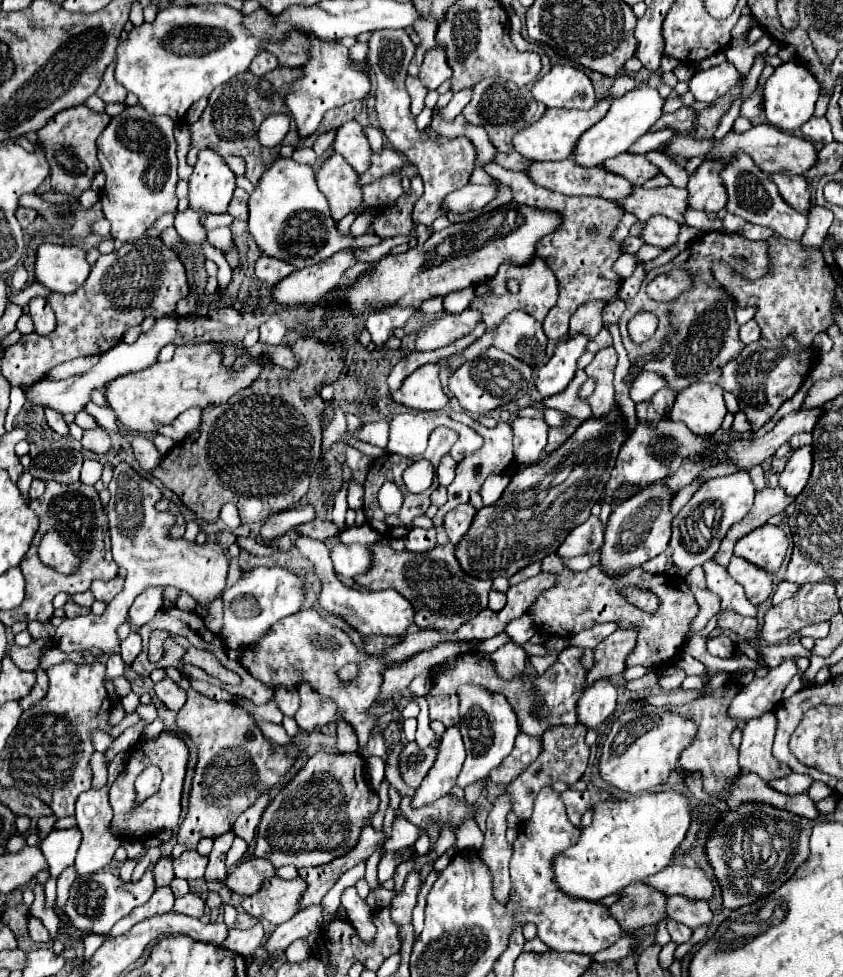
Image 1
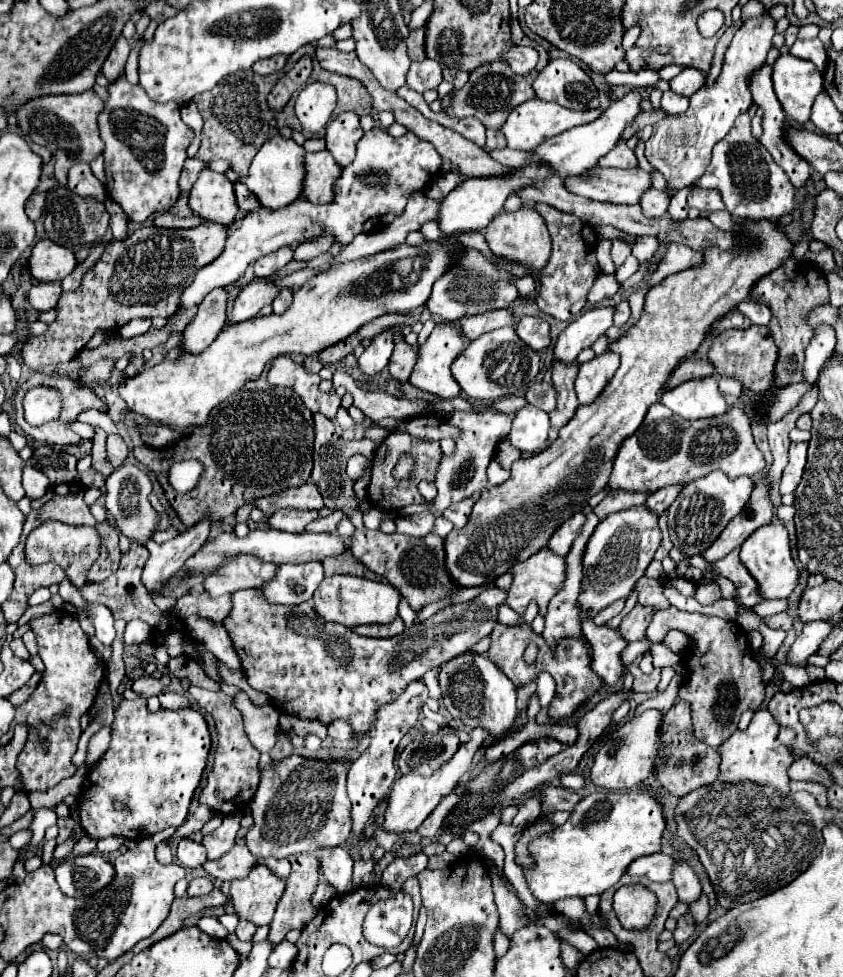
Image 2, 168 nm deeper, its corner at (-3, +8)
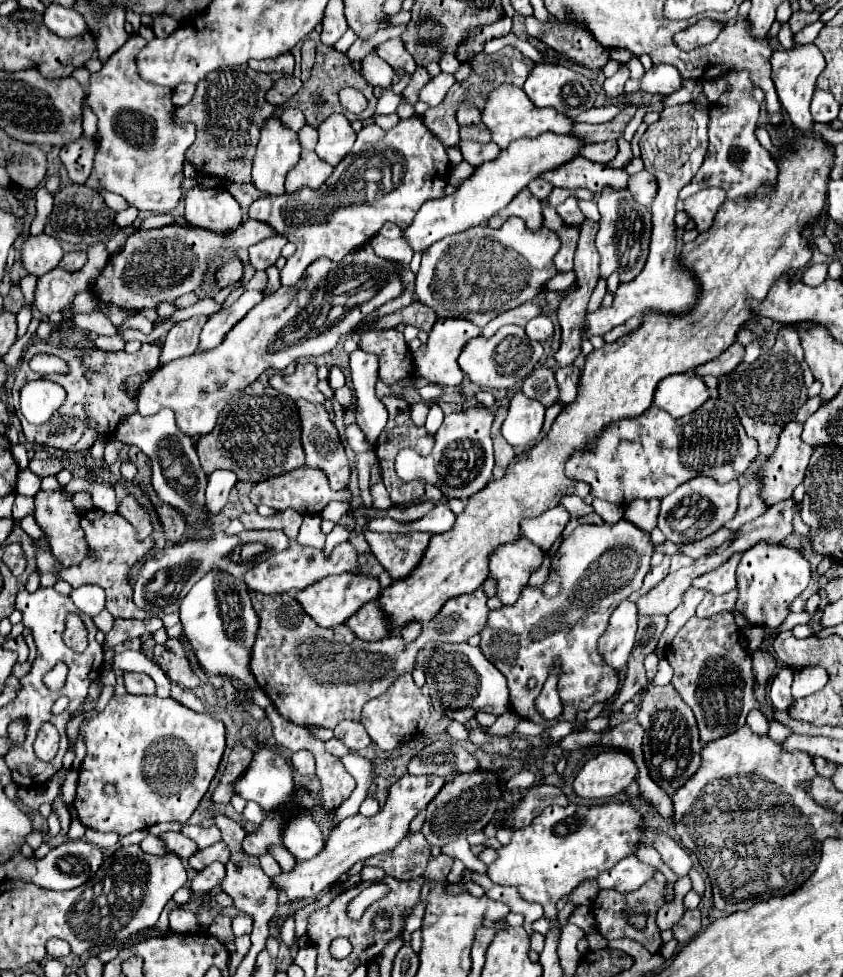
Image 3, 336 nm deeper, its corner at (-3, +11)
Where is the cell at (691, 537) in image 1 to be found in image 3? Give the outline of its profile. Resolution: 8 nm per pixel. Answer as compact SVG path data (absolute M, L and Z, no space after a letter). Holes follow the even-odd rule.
M696 477L682 483L674 493L662 499L662 509L658 515L658 529L666 535L668 541L686 545L700 541L716 533L724 523L728 523L738 509L740 485L738 481L718 483L712 477Z

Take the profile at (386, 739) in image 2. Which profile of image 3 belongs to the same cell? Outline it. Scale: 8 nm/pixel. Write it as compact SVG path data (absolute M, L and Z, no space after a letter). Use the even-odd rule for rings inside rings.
M406 673L394 681L394 685L390 687L390 691L386 691L386 695L380 695L378 699L372 699L370 703L364 705L360 721L366 727L373 743L384 751L393 751L404 742L405 744L410 742L414 733L418 735L420 729L414 725L422 725L422 729L426 727L428 715L430 715L430 699L414 683L412 675Z

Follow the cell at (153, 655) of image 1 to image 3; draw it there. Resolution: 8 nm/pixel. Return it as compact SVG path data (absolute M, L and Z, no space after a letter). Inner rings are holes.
M178 638L168 639L164 645L156 645L154 647L154 661L160 665L160 669L174 683L178 683L186 689L192 689L192 687L200 685L200 679L192 671Z

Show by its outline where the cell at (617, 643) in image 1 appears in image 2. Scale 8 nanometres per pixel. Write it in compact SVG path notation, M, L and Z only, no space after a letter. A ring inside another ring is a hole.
M636 604L628 614L626 618L622 620L620 624L620 632L622 636L628 640L628 642L636 642L636 640L644 640L644 632L652 620L652 616L656 614L656 610L650 610L650 606L642 606L642 604Z

